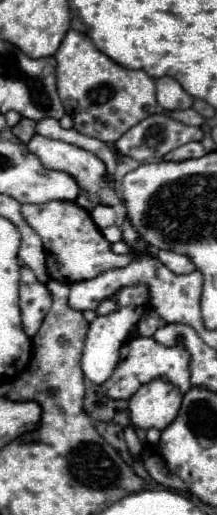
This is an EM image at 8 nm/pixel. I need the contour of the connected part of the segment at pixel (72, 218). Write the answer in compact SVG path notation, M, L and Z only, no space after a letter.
M51 200L45 204L23 204L21 214L27 224L41 236L47 254L47 272L57 282L73 284L79 280L89 280L105 270L127 266L133 260L133 256L127 258L113 254L111 244L101 236L101 230L93 224L91 216L75 202Z

